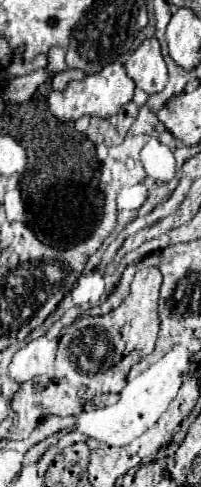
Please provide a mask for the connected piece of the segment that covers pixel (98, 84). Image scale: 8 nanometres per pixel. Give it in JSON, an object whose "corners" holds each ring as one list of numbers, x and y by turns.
{"corners":[[112,63,104,67,100,73,88,75,82,81,70,81,64,91,52,91,48,97,48,107,50,107,50,113,60,121,78,121,84,115,110,119,126,103,132,101,132,93,134,93,134,81,130,81,130,77,126,75,124,65]]}

